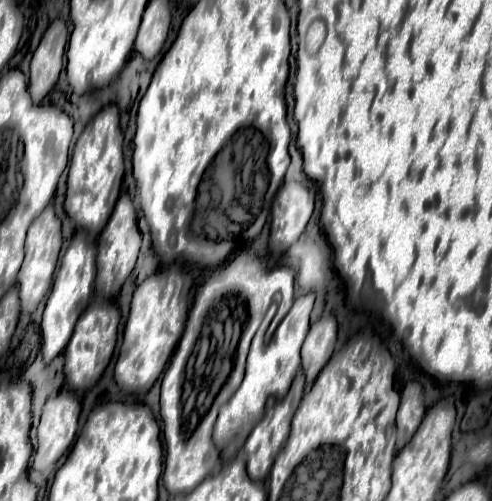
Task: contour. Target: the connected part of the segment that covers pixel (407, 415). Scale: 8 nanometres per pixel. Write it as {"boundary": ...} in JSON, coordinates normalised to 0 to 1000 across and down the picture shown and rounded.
{"boundary":[[[827,764],[815,784],[815,808],[807,820],[807,904],[835,880],[835,868],[852,856],[864,828],[860,776],[852,764]]]}

